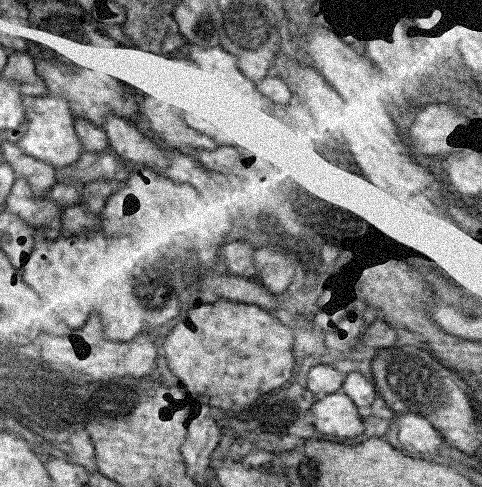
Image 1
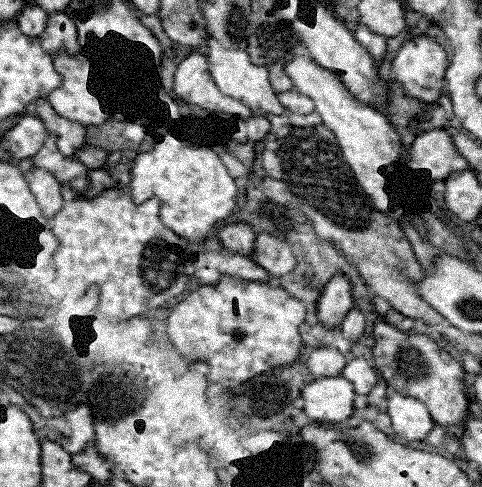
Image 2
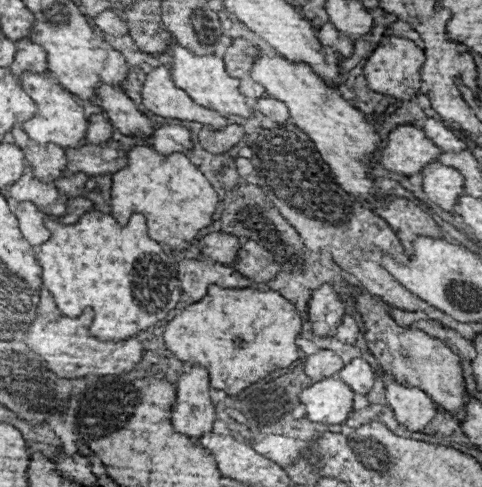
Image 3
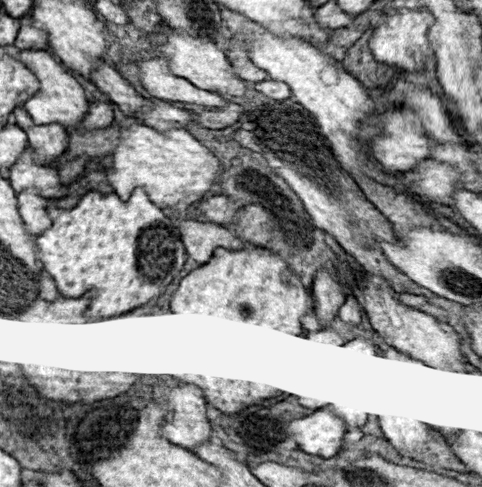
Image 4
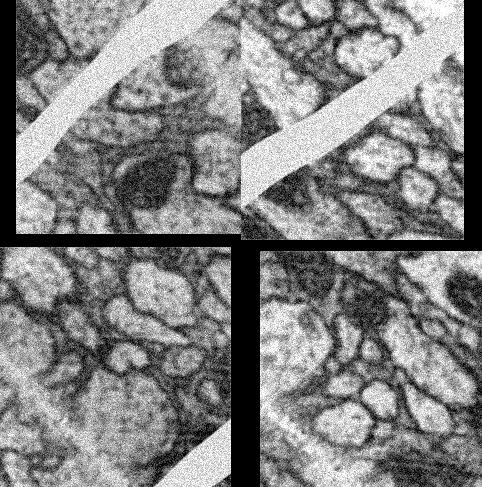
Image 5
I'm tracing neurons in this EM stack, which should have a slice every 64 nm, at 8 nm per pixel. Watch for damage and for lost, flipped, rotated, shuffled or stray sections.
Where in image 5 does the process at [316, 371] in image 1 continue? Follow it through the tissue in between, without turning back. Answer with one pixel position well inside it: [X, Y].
[342, 386]

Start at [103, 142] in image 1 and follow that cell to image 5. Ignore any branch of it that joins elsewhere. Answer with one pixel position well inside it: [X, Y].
[70, 366]

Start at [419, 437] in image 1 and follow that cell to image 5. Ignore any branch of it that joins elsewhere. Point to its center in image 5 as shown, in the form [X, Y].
[434, 418]

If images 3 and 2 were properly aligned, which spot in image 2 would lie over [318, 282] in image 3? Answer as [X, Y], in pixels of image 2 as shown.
[327, 280]

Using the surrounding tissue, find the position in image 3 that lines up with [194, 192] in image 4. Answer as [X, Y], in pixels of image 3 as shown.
[189, 226]

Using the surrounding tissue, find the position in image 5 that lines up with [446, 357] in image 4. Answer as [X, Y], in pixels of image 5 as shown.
[468, 398]

